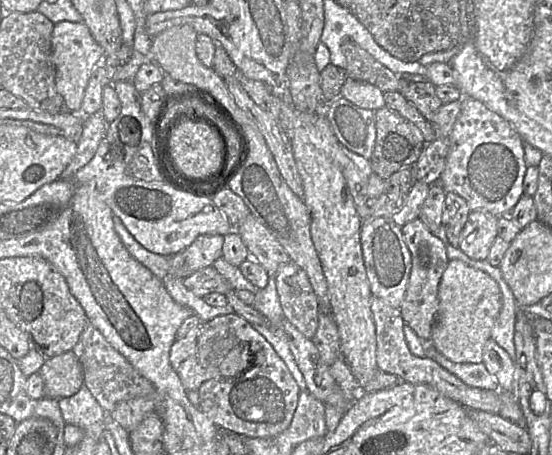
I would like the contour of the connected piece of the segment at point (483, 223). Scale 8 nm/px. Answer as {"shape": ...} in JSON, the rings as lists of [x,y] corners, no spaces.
{"shape":[[[471,211],[460,235],[458,248],[474,260],[487,260],[498,236],[499,218],[485,211]]]}

